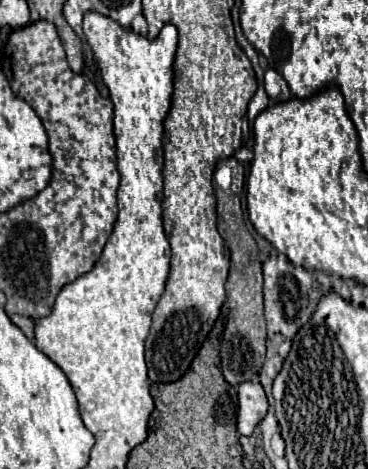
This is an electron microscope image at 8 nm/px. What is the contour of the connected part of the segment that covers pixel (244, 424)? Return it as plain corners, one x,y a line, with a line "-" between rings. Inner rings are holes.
242,382
238,386
238,432
250,436
268,412
264,388
256,382

